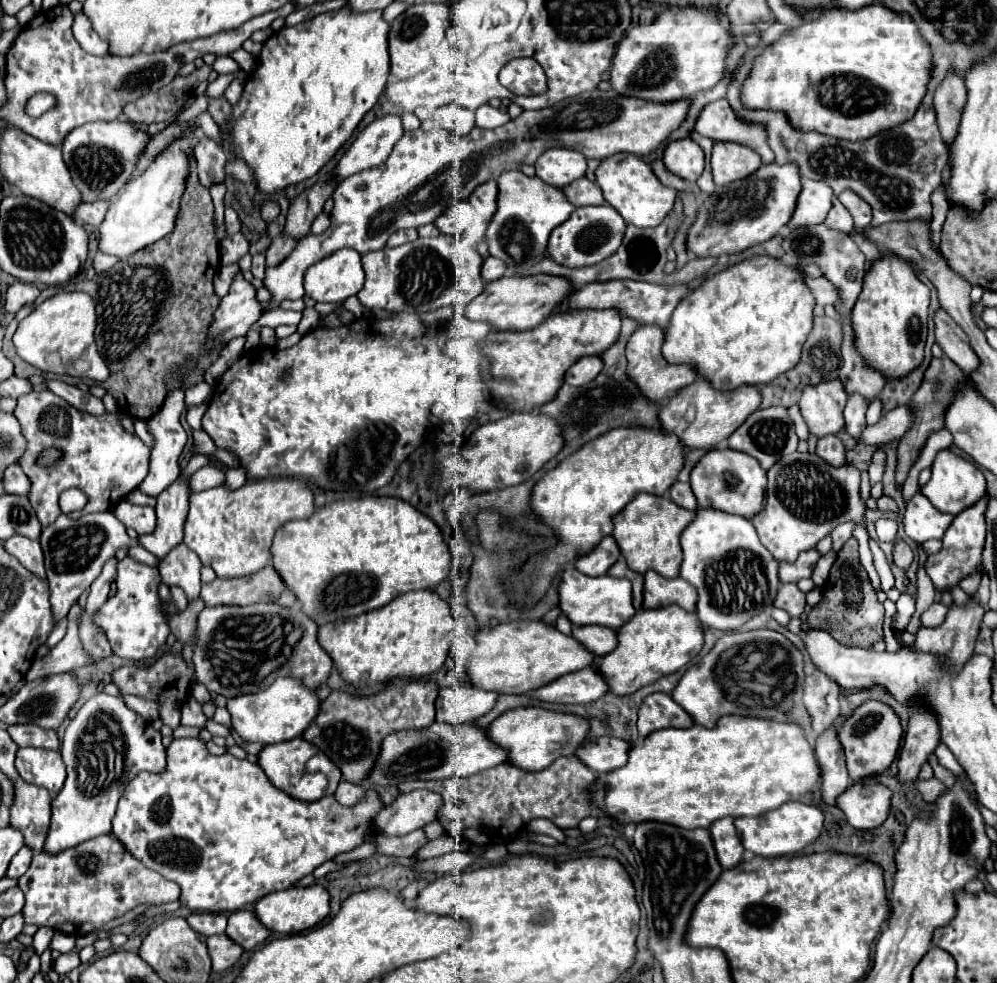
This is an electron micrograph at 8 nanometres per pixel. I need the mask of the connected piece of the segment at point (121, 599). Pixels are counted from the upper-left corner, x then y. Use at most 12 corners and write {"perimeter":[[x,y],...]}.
{"perimeter":[[125,557],[93,623],[117,657],[153,659],[171,635],[157,567]]}

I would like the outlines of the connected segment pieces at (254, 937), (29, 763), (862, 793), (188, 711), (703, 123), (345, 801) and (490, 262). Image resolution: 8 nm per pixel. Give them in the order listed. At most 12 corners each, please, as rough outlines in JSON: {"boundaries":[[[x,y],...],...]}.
{"boundaries":[[[253,911],[229,915],[225,935],[245,951],[267,939]],[[23,747],[15,767],[55,797],[65,783],[59,751]],[[875,779],[853,783],[837,807],[855,829],[875,829],[891,791]],[[189,693],[181,723],[205,727],[201,703]],[[727,99],[709,103],[695,131],[775,159],[763,123],[741,119]],[[339,783],[335,799],[341,805],[355,805],[365,787],[347,783]],[[495,257],[483,263],[483,279],[495,281],[505,275],[505,263]]]}

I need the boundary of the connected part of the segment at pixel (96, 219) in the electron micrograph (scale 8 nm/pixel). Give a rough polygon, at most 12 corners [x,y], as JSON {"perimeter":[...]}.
{"perimeter":[[111,201],[85,203],[77,223],[99,227]]}

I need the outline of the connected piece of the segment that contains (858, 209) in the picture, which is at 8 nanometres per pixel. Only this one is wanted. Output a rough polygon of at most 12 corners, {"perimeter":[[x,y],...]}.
{"perimeter":[[853,191],[837,197],[853,215],[855,227],[871,223],[871,205]]}

